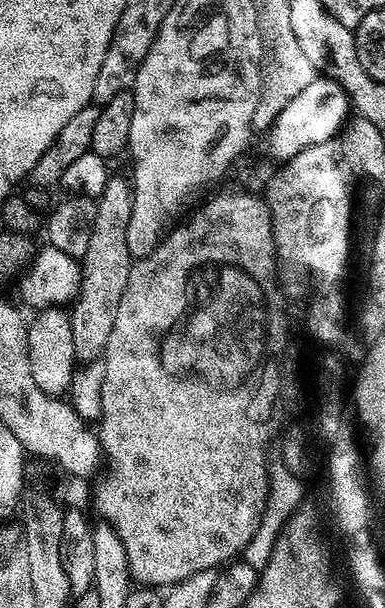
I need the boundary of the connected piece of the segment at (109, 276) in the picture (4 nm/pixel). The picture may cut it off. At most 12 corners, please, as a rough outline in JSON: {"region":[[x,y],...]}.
{"region":[[109,176],[96,201],[80,289],[74,351],[101,356],[130,268],[129,178]]}

